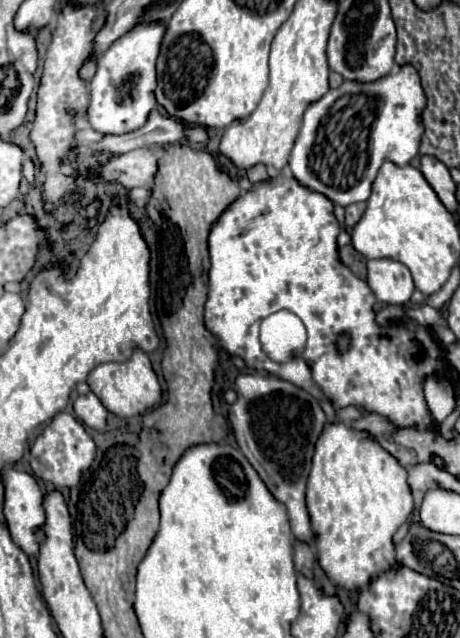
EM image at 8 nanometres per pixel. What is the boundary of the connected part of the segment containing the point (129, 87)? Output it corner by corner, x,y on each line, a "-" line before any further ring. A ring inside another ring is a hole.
163,21
139,23
117,41
113,41
113,45
99,55
97,71
93,75
93,81
89,83
91,103
87,109
87,117
93,129
105,135
121,135
145,125
151,109
157,105
153,93
157,85
155,63
161,51
165,29
167,25

